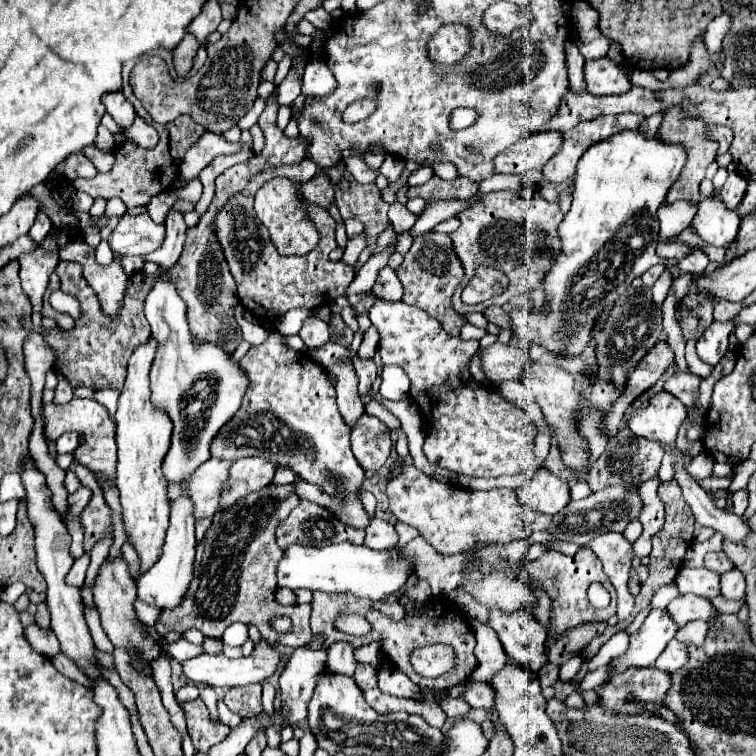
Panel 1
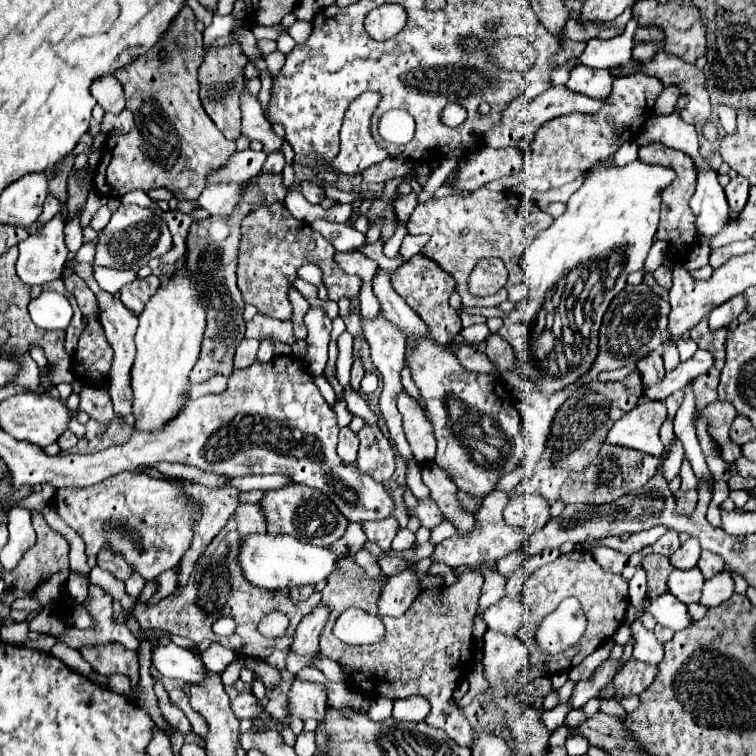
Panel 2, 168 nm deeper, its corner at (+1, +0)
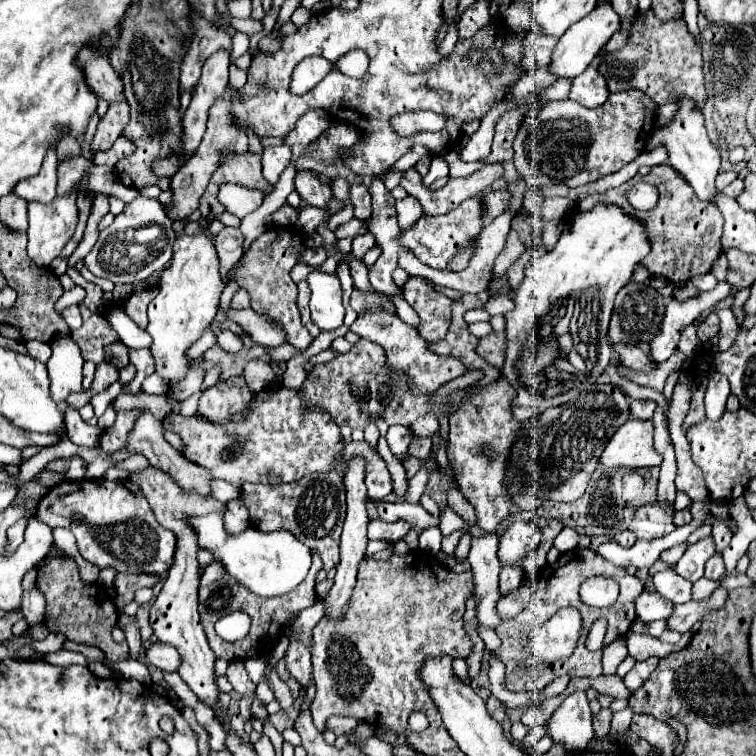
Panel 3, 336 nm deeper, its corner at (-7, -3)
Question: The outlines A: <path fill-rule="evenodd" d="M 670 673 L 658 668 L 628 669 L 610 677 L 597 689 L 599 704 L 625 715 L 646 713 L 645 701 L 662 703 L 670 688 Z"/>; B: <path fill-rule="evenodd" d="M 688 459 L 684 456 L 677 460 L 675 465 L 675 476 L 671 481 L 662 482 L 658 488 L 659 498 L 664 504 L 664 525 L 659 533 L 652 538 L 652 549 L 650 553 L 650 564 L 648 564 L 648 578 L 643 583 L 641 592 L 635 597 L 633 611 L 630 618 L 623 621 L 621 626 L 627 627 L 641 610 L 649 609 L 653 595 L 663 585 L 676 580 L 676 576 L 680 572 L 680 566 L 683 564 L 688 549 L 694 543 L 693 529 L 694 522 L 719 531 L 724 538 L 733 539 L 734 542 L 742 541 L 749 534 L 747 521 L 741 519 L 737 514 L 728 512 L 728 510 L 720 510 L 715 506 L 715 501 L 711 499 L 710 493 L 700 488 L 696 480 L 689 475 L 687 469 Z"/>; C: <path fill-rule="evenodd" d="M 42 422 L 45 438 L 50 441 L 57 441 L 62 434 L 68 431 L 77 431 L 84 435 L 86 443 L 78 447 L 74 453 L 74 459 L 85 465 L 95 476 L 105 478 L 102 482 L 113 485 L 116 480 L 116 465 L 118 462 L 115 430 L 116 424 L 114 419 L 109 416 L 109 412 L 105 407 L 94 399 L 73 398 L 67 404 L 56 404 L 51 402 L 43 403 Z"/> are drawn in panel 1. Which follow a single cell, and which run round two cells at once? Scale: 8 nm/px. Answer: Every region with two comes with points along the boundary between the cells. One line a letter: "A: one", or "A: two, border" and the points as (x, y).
A: one
B: two, border (675, 478), (684, 499), (695, 520)
C: one

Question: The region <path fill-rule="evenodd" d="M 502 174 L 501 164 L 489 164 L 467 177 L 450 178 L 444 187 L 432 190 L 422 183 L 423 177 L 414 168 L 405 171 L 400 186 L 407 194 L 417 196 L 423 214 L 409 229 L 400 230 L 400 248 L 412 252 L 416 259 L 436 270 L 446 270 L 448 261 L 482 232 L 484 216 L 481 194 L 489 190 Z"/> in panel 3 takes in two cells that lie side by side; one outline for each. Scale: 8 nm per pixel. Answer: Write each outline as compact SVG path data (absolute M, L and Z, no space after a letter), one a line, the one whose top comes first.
M489 164L467 177L450 178L444 187L432 190L422 183L423 177L410 168L401 178L400 186L407 194L417 196L424 215L438 216L456 209L471 197L481 196L502 174L501 164Z
M481 196L471 197L445 215L422 214L409 229L400 230L399 245L400 248L412 252L420 262L436 270L446 270L448 261L451 261L451 258L464 249L468 243L475 240L482 232L483 226L483 200Z

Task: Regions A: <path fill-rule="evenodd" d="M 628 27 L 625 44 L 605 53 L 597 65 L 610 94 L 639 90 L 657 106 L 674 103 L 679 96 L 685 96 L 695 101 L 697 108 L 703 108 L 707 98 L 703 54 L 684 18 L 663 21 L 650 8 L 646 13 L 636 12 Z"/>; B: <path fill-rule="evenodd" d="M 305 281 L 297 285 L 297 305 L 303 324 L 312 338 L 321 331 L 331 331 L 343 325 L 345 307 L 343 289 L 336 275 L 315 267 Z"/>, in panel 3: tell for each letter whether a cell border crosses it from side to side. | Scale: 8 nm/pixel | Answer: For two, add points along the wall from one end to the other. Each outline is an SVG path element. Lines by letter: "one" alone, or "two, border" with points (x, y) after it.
A: one
B: two, border (305, 281), (310, 290), (308, 302), (310, 318), (321, 330)

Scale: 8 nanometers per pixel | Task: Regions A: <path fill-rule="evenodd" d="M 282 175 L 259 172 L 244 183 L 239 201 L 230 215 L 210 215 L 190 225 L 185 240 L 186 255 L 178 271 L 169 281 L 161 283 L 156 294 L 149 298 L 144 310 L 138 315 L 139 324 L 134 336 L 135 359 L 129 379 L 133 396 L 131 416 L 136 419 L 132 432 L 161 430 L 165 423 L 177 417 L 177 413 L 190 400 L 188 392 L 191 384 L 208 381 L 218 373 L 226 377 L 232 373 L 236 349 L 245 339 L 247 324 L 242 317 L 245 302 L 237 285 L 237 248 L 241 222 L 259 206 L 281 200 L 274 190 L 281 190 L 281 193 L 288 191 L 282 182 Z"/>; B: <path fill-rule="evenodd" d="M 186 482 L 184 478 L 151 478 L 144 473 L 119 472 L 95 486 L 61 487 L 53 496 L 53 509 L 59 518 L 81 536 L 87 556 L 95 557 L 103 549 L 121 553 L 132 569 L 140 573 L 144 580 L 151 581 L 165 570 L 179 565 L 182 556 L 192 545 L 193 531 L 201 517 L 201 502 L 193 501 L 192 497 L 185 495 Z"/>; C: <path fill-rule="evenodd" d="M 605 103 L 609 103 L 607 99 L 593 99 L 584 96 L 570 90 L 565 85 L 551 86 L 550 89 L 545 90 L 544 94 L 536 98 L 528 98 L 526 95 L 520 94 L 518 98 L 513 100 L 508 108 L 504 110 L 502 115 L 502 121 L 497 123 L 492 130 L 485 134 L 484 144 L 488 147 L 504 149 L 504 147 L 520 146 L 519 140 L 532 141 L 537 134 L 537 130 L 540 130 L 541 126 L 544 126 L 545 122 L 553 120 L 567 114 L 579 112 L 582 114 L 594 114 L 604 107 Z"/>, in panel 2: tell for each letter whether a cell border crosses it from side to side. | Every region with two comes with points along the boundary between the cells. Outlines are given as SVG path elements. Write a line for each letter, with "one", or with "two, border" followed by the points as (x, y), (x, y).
A: two, border (183, 260), (205, 315), (199, 353), (188, 376), (191, 383)
B: one
C: one

